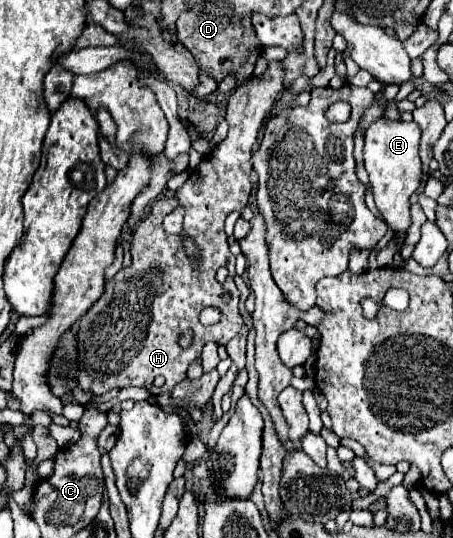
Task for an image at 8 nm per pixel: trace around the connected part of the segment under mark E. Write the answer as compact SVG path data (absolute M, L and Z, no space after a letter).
M387 117L377 119L365 133L363 147L363 163L369 173L369 181L373 187L373 197L377 209L383 213L383 219L395 231L407 231L411 225L409 215L409 197L417 191L421 183L421 161L419 161L419 125L391 121Z

